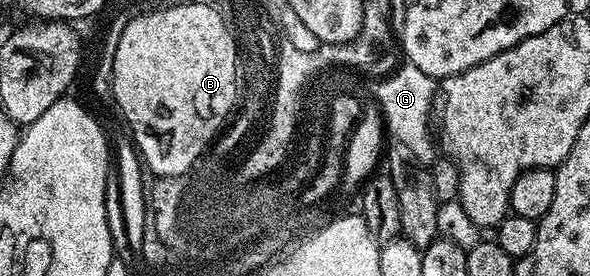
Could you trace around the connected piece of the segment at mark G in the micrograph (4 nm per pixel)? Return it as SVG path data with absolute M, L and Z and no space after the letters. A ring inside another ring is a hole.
M408 63L398 66L390 75L378 82L375 98L381 109L382 119L388 136L393 141L405 147L418 162L431 167L437 159L431 129L433 97L436 93L437 81Z

